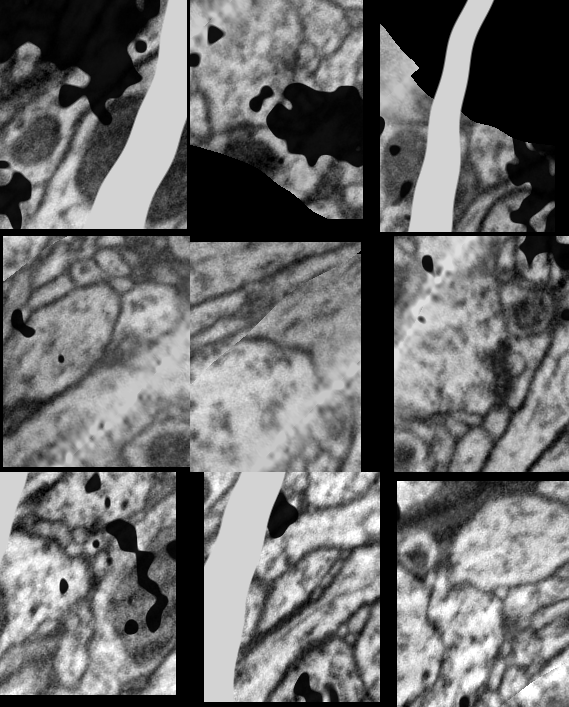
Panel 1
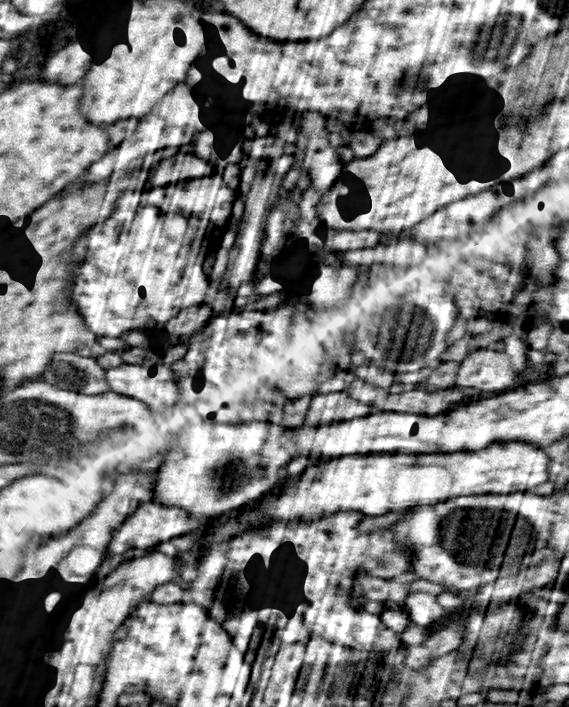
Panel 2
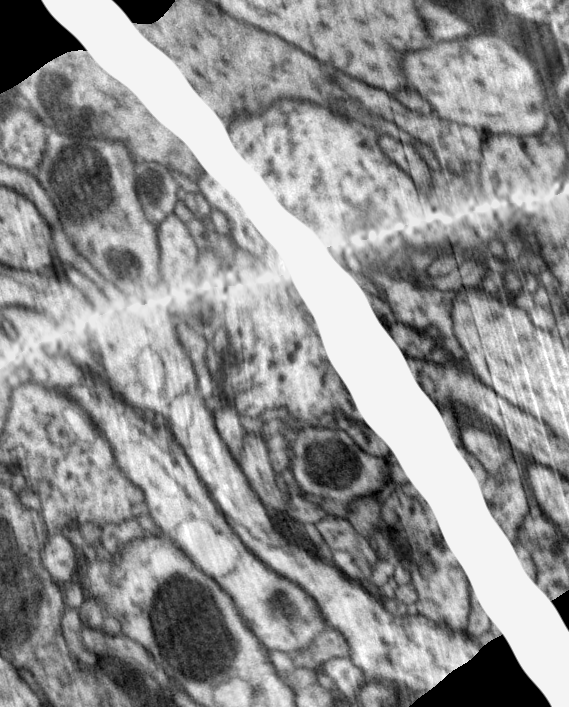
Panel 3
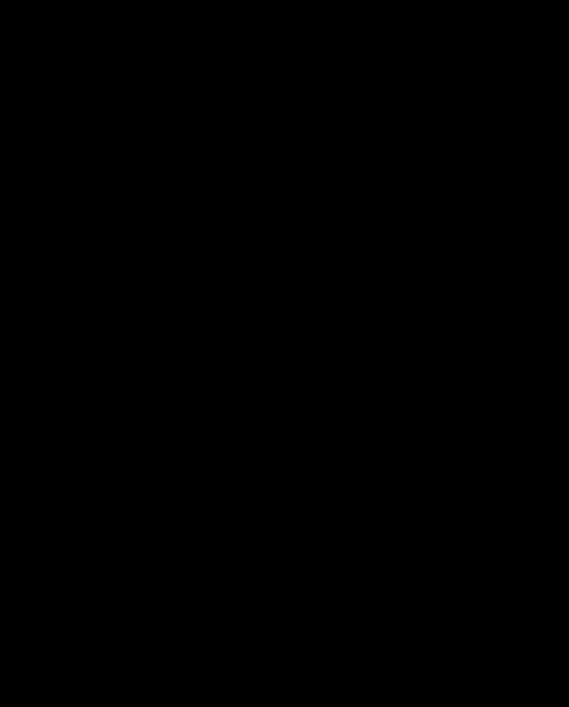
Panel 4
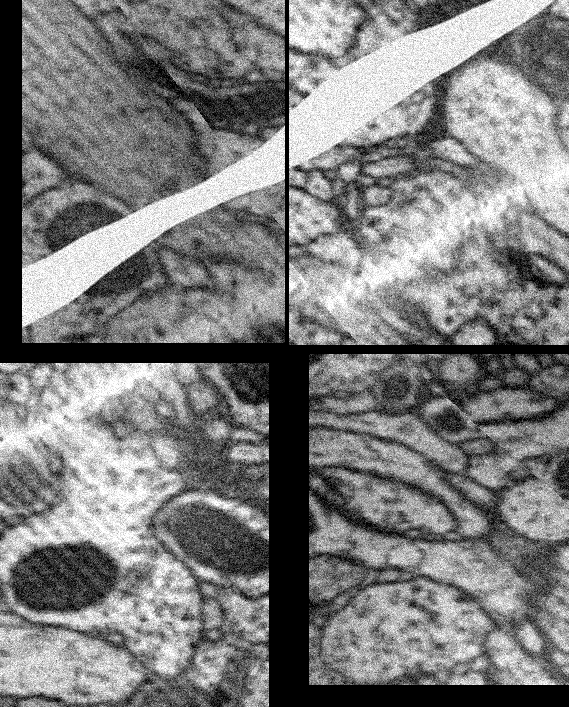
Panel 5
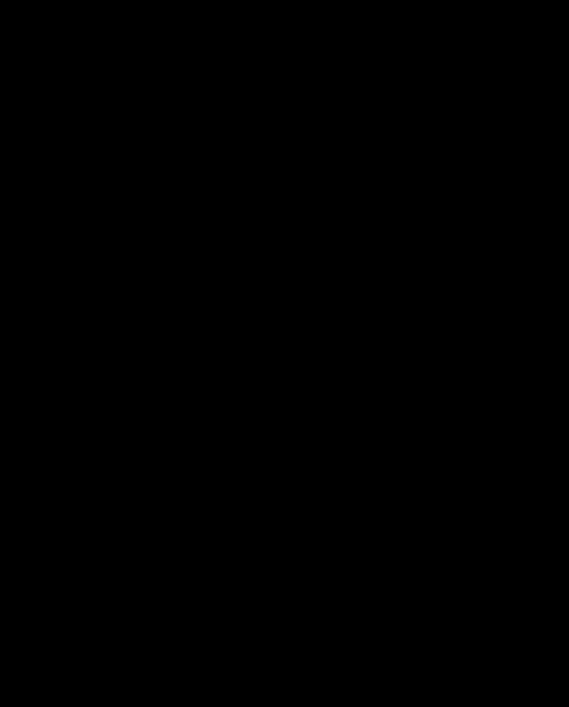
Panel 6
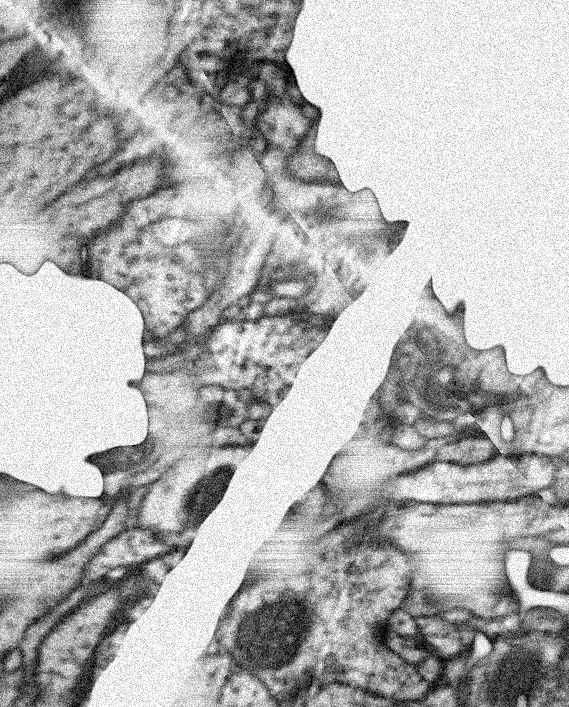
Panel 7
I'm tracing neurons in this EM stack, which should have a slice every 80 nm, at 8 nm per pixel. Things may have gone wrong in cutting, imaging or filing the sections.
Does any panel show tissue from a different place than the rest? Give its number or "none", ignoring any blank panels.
none

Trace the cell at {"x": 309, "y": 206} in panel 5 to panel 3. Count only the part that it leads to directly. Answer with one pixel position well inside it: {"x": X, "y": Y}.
{"x": 527, "y": 367}

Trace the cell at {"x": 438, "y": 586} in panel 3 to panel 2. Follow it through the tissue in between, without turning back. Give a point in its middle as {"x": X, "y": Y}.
{"x": 515, "y": 293}

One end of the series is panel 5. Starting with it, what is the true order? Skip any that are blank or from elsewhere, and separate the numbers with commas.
5, 1, 3, 2, 7

